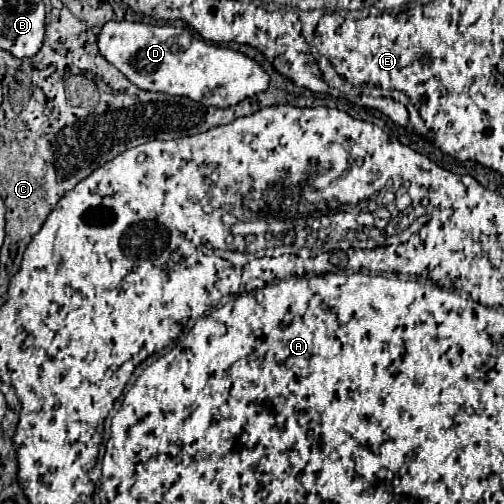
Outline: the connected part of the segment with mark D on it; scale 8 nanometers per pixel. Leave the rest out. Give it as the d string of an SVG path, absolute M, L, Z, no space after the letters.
M111 20L101 28L97 46L99 54L141 90L187 96L205 106L229 108L267 90L269 86L269 76L255 60L231 48L211 46L199 38L193 38L187 28L171 24L151 26L143 22Z

